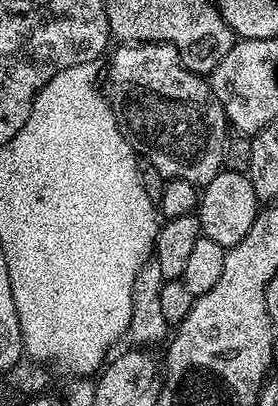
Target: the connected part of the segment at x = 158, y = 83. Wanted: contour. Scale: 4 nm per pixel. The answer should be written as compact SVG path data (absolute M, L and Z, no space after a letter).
M164 41L122 43L117 47L114 54L109 54L110 66L104 69L104 92L120 131L139 158L156 167L163 177L188 179L188 183L205 187L217 173L223 172L228 140L226 113L214 98L209 80L188 69L176 47Z

